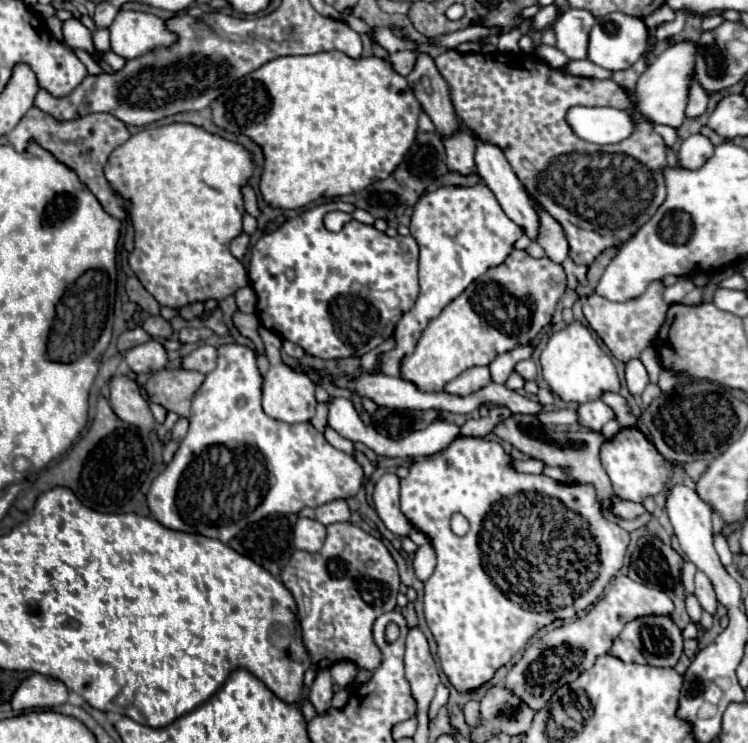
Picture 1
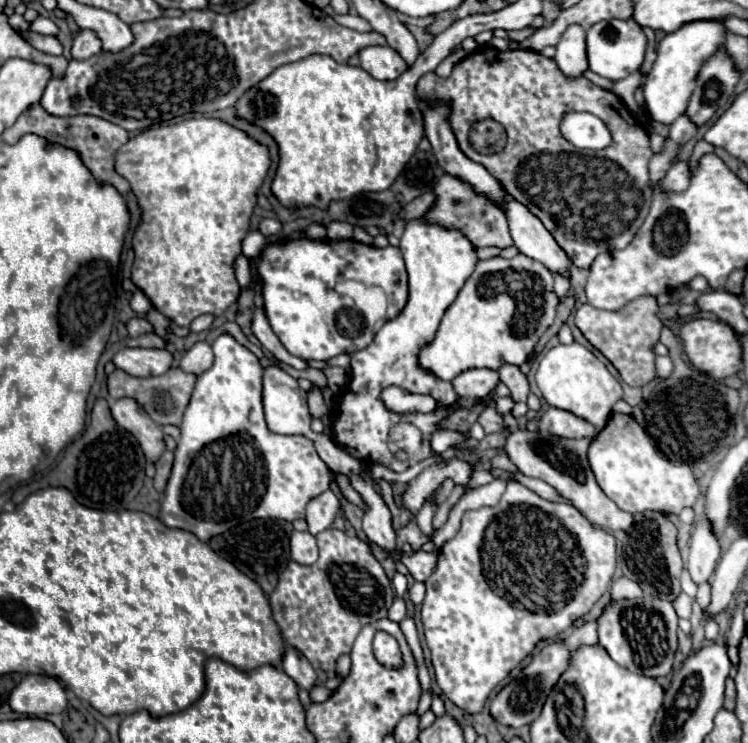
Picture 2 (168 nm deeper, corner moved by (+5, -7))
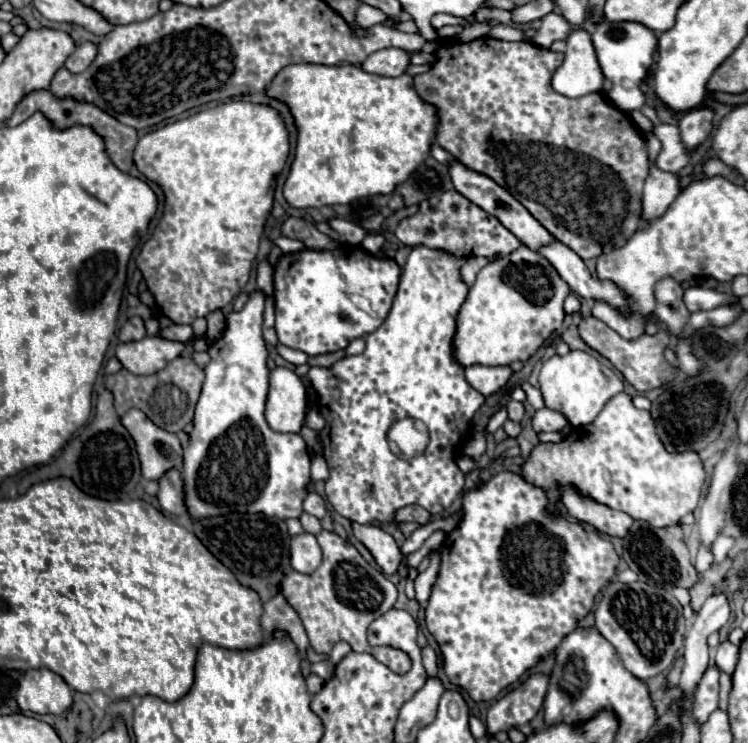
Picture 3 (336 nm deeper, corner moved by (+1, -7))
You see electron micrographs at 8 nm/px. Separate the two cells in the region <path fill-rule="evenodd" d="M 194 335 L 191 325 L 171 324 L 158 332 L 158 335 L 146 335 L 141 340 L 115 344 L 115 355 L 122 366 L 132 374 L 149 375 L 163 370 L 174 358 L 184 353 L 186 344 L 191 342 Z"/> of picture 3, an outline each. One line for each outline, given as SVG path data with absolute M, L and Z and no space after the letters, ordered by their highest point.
M171 324L158 332L158 335L166 340L173 340L178 342L191 342L194 335L191 325Z
M146 335L141 340L115 344L115 355L132 374L149 375L163 370L174 358L184 353L186 342L166 340L159 335Z

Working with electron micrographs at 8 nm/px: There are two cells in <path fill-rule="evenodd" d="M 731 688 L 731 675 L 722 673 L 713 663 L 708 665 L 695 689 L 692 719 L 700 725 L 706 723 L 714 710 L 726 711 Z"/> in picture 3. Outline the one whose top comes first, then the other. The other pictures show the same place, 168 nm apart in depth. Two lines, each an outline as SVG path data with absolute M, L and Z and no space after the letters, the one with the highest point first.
M713 663L708 665L706 672L695 689L692 704L692 719L703 724L714 710L718 709L719 677L722 672Z
M722 673L719 677L718 709L726 711L728 708L728 696L732 688L731 675Z

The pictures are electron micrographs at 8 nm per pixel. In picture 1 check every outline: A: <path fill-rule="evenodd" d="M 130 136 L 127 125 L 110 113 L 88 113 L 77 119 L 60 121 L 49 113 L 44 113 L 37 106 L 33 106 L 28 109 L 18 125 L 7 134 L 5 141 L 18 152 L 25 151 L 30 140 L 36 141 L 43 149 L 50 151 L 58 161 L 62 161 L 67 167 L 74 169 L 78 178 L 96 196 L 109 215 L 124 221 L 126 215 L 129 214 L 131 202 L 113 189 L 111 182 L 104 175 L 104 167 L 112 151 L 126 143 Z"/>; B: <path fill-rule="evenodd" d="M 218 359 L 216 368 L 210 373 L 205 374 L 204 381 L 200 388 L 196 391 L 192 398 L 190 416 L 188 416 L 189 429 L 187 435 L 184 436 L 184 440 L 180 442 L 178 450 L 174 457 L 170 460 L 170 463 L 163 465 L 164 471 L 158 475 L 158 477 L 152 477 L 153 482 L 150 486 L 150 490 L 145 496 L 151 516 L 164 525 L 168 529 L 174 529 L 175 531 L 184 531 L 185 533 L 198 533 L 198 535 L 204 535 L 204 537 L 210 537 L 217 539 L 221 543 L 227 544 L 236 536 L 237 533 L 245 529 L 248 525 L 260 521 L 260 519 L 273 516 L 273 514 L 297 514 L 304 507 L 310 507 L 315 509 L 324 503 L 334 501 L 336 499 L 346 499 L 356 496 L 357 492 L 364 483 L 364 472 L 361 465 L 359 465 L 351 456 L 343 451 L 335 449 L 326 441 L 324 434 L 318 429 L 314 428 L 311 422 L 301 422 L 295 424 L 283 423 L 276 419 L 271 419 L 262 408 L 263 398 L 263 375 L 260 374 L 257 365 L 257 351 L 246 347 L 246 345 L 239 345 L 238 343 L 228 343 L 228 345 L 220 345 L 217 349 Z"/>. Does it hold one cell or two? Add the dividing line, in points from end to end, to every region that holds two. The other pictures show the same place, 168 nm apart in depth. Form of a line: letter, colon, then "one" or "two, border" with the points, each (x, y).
A: one
B: one

